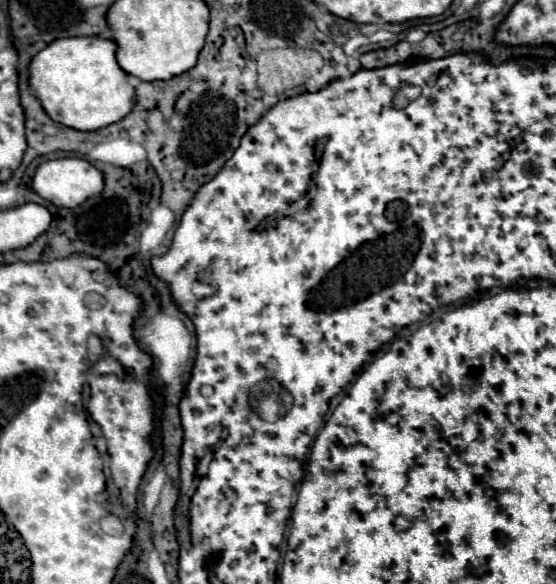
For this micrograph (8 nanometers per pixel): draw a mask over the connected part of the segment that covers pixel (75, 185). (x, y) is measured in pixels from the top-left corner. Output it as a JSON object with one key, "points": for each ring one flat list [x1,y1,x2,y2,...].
{"points":[[65,157,65,159,51,159,45,161,33,177,33,189,37,195,41,195,45,201,53,203,55,207,75,209,85,199,91,199,93,195,99,195,103,191,103,175,99,169,95,169,89,161,79,157]]}

